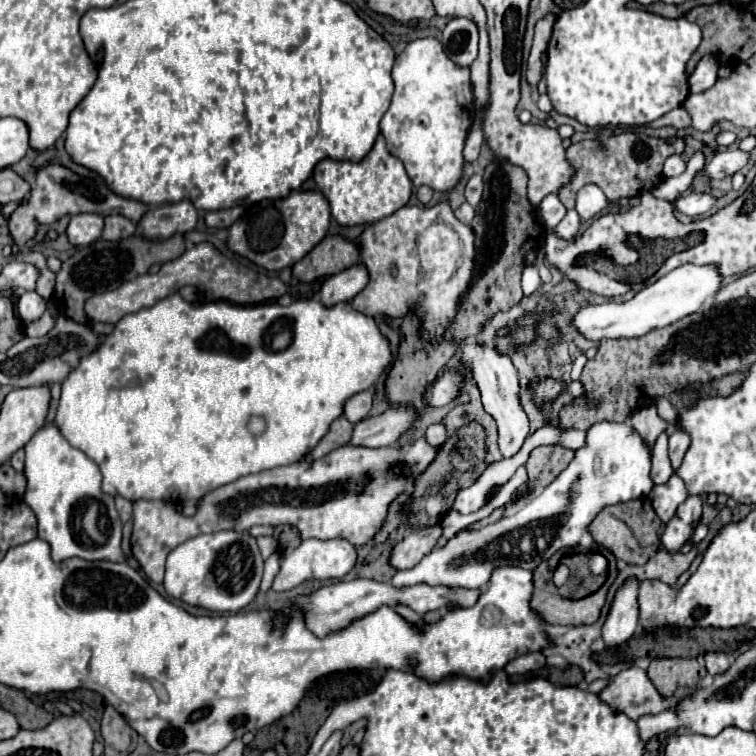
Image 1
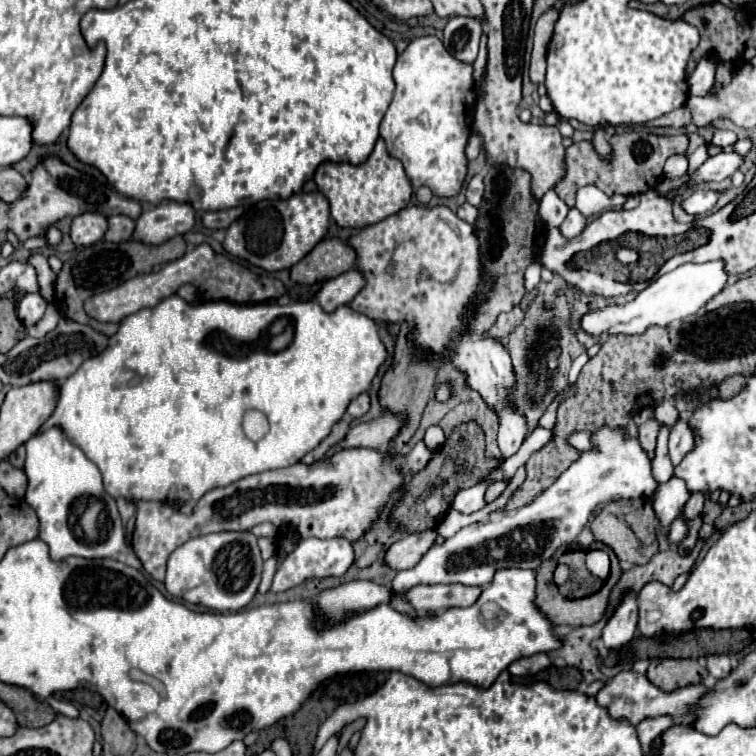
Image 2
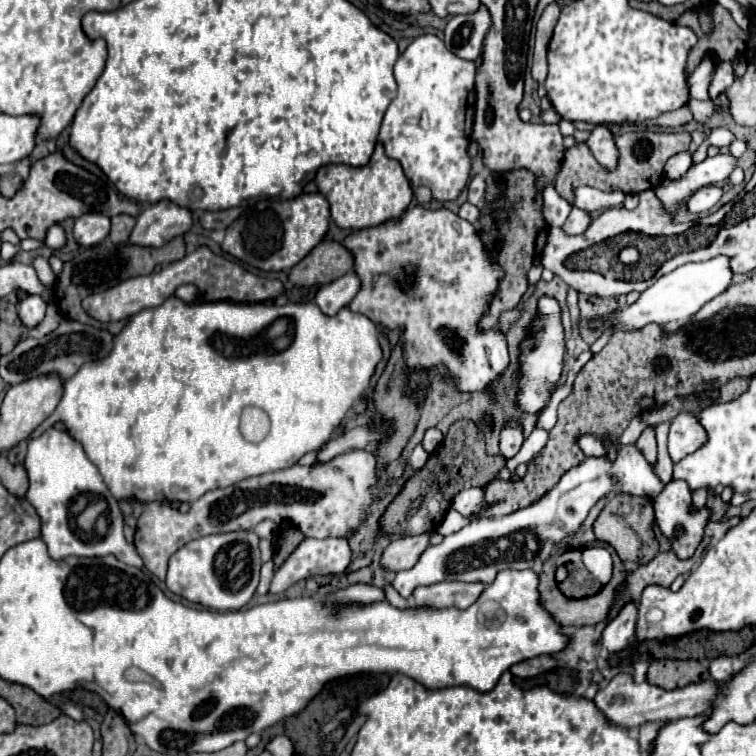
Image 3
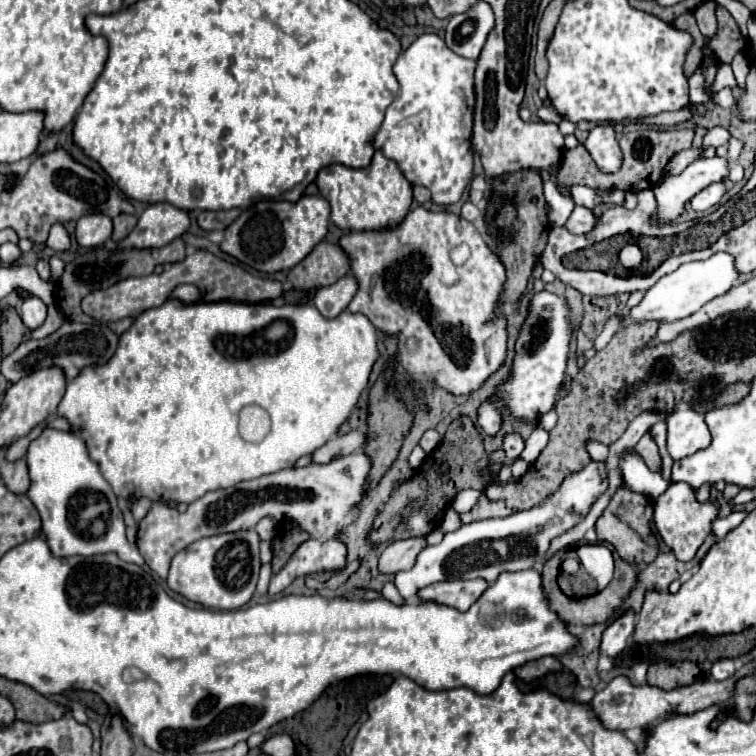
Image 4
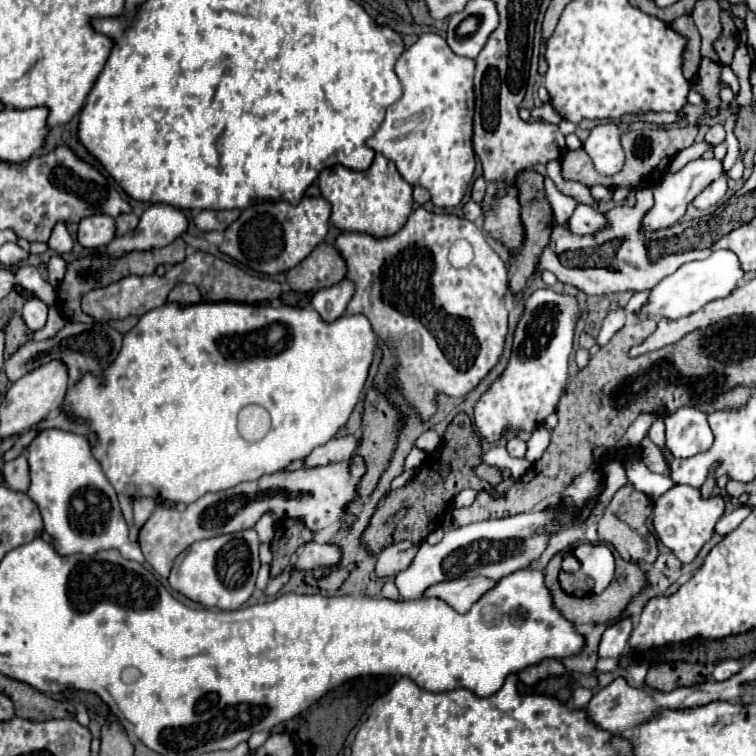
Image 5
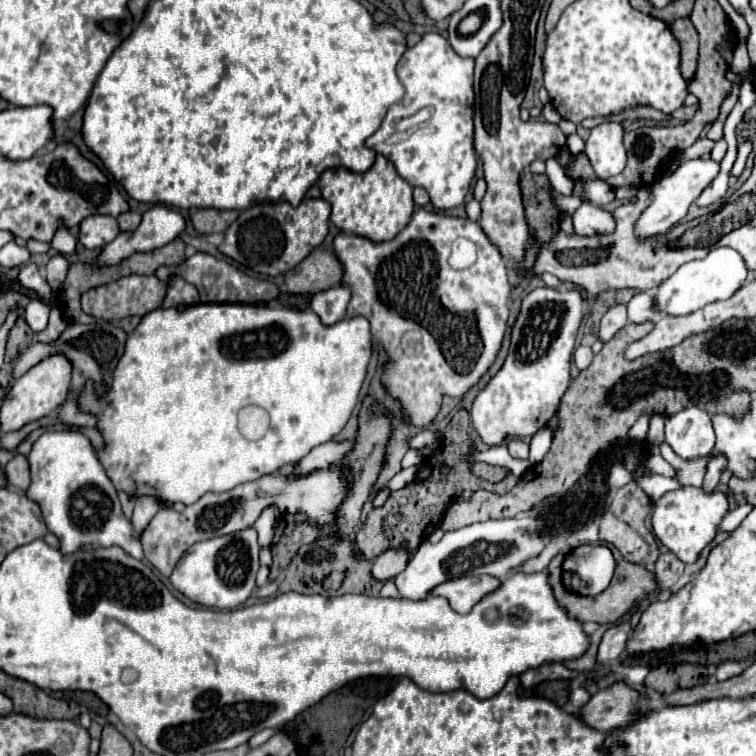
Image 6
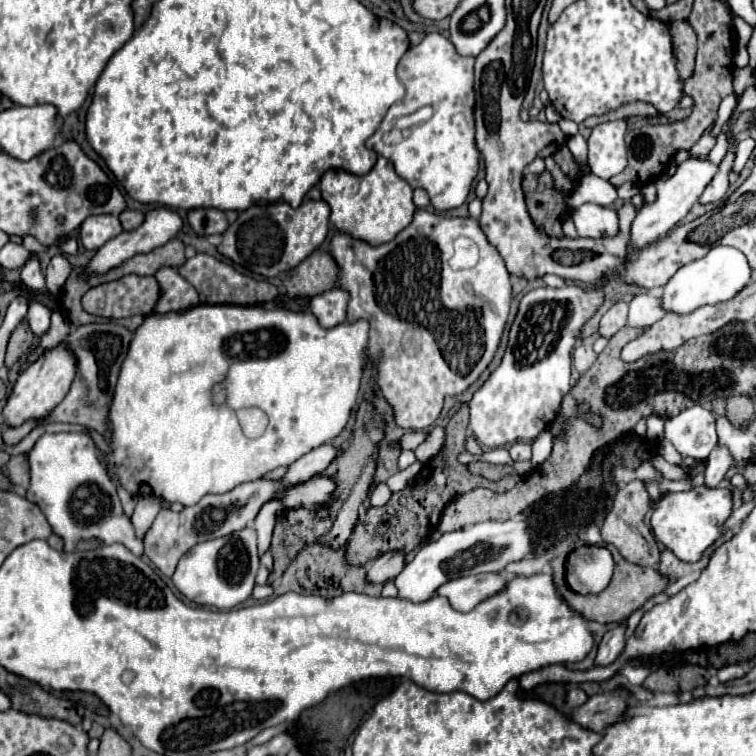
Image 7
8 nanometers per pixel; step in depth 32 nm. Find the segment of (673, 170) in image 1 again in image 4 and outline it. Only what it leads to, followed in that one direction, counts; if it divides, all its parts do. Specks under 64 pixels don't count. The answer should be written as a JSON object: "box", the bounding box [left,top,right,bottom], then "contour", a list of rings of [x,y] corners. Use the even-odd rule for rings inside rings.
{"box":[665,148,700,176],"contour":[[[688,148],[684,152],[678,152],[676,156],[672,156],[672,160],[666,165],[665,171],[670,176],[678,176],[680,172],[684,172],[684,168],[688,164],[692,164],[696,160],[698,154],[700,154],[700,148]]]}

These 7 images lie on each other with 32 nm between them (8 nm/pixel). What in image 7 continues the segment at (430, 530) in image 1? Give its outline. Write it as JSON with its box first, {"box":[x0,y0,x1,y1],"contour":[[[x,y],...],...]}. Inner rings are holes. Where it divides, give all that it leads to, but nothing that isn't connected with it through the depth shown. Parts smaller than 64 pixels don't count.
{"box":[368,552,404,582],"contour":[[[386,552],[384,556],[378,556],[372,562],[372,568],[368,568],[368,580],[386,582],[396,578],[404,568],[404,556],[404,552]]]}

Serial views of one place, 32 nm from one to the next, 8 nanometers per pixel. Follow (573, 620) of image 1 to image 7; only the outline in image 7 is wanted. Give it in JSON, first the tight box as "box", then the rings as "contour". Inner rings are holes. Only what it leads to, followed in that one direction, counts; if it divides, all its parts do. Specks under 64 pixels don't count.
{"box":[552,548,666,624],"contour":[[[610,548],[612,556],[614,556],[614,562],[616,562],[616,568],[614,568],[614,576],[608,584],[608,588],[600,594],[588,594],[588,596],[582,596],[582,594],[572,594],[568,592],[566,588],[566,578],[564,578],[564,558],[562,556],[556,556],[554,562],[552,562],[552,570],[554,570],[554,584],[556,584],[556,590],[558,594],[562,596],[562,600],[574,610],[578,612],[580,616],[584,616],[586,620],[594,620],[594,622],[600,622],[600,624],[616,624],[616,622],[622,622],[626,620],[634,610],[642,608],[642,604],[652,598],[654,594],[662,592],[666,588],[666,580],[658,574],[658,570],[654,568],[644,568],[644,566],[638,566],[638,564],[630,564],[626,562],[620,552],[616,552],[616,548]]]}

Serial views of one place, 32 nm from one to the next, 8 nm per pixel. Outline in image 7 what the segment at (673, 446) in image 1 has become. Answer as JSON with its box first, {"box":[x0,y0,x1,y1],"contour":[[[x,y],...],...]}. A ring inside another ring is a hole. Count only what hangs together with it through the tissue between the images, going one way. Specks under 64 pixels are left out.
{"box":[666,406,716,460],"contour":[[[692,406],[684,412],[666,418],[666,440],[680,452],[680,456],[690,456],[706,460],[716,446],[716,416],[704,406]]]}

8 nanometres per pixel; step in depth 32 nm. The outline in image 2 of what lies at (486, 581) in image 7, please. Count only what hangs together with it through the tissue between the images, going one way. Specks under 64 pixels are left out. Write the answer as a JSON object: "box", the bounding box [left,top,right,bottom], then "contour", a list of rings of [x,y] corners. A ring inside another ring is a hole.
{"box":[402,584,480,614],"contour":[[[418,584],[416,588],[410,588],[402,598],[408,600],[418,614],[426,614],[426,612],[440,612],[452,606],[458,606],[458,608],[472,606],[478,600],[478,596],[480,596],[480,588],[472,588],[472,586]]]}

